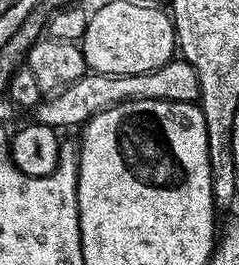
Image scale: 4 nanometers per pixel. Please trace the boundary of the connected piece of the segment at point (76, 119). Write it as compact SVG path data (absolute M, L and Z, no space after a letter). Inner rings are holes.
M174 57L167 65L163 65L154 71L147 73L135 73L134 75L95 75L87 73L75 85L67 85L67 89L50 94L42 98L35 108L36 122L64 129L64 127L77 127L89 122L93 115L97 115L103 109L114 107L116 103L122 103L128 99L162 99L163 101L179 101L180 103L197 103L199 99L199 86L197 73L184 57Z

